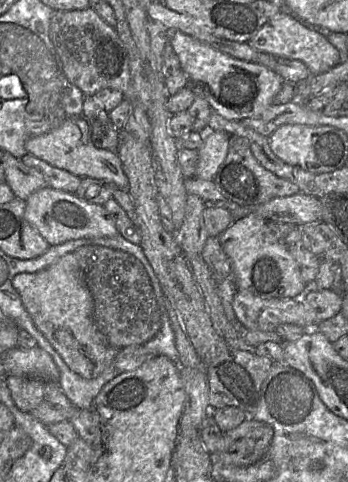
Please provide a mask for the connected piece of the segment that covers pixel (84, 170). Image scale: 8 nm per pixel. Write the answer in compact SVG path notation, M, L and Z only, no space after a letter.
M83 115L69 117L58 128L29 138L25 143L25 148L28 153L81 178L102 179L114 183L118 189L128 191L129 180L118 152L98 148L93 144L90 123Z

